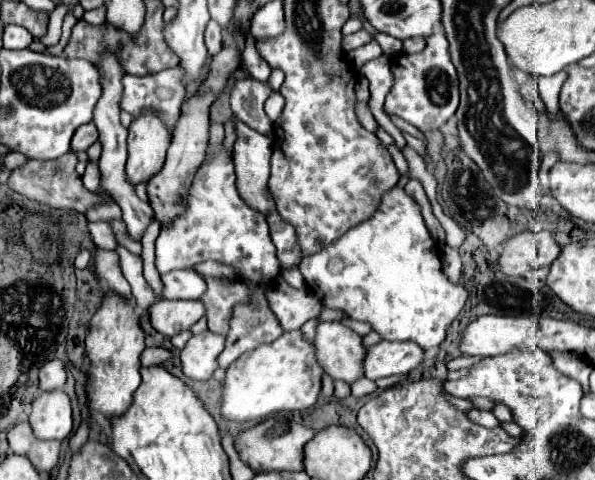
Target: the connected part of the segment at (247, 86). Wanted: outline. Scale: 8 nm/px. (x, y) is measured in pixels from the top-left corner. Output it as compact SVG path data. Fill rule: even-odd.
M254 78L238 80L231 89L233 113L263 135L271 135L273 129L273 123L263 113L263 103L269 97L269 93L269 85Z

